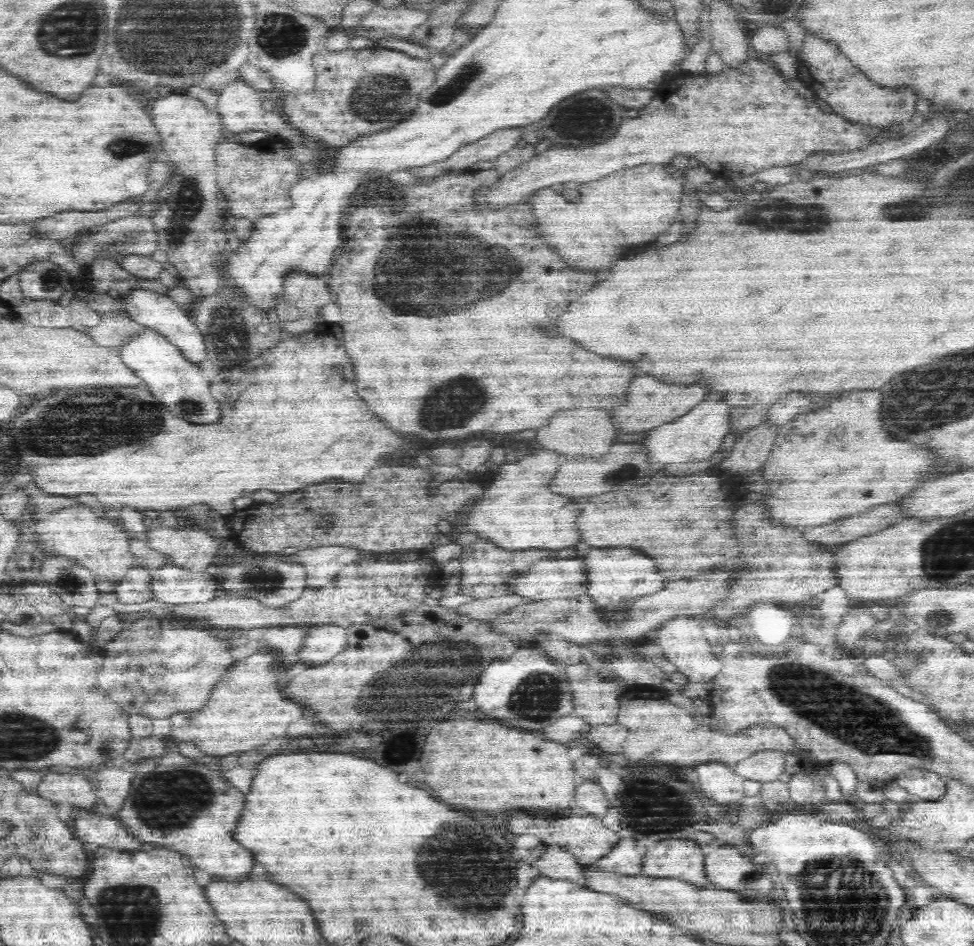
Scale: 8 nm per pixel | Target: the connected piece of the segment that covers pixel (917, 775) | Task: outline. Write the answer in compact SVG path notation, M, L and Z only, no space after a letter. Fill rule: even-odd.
M916 768L903 770L894 779L898 786L908 791L917 800L936 801L946 792L945 778L930 771L919 771Z

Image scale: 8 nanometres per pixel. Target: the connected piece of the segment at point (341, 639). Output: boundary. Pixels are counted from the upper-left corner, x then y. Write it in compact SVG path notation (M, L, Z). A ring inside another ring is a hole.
M308 624L298 648L298 660L306 666L330 662L346 646L347 629L335 624Z

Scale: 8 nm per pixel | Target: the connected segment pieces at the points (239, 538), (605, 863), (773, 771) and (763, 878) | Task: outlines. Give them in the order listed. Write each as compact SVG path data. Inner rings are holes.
M384 462L368 472L368 476L360 483L338 482L338 480L323 481L312 486L306 486L292 491L292 494L278 494L274 503L256 503L234 510L225 516L229 538L238 546L249 548L263 554L282 554L287 546L299 549L316 548L319 546L338 545L360 550L360 552L394 552L394 550L420 550L420 546L428 546L432 542L432 534L436 534L436 522L440 518L452 520L454 514L460 514L462 504L476 500L482 494L483 482L488 483L492 474L485 474L483 479L472 481L452 480L444 482L436 490L436 494L429 494L427 486L431 481L431 474L420 468L410 466L392 466Z
M620 840L612 848L610 854L598 859L596 866L600 866L602 870L608 870L608 872L618 872L618 874L626 874L626 876L640 874L643 852L630 850L630 844L632 844L632 848L636 848L634 840L632 842L630 840Z
M762 751L750 754L742 758L740 762L731 766L731 769L741 779L755 780L758 782L770 782L778 778L784 778L784 756L780 751Z
M718 848L710 852L704 858L704 870L706 870L706 878L716 888L730 892L746 892L740 894L746 900L756 900L762 896L766 898L774 888L770 874L758 870L748 858L744 858L734 848Z

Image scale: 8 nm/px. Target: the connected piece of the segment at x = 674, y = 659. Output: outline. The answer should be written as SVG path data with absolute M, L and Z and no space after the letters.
M673 618L667 620L664 626L657 628L656 639L654 642L661 646L666 661L669 661L676 667L676 671L682 672L690 682L706 682L714 678L722 670L722 664L718 662L704 632L700 626L701 618Z

